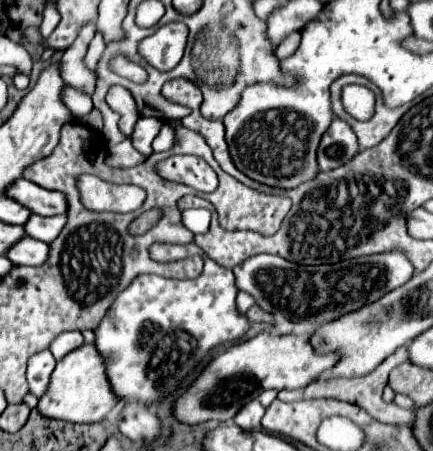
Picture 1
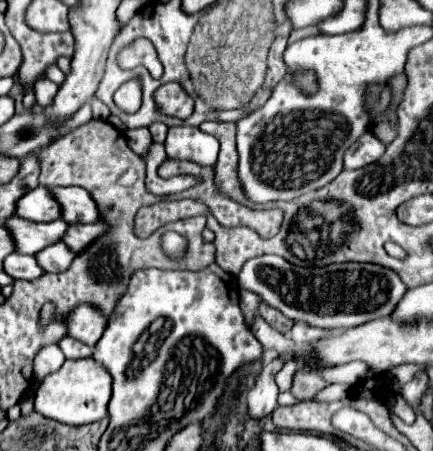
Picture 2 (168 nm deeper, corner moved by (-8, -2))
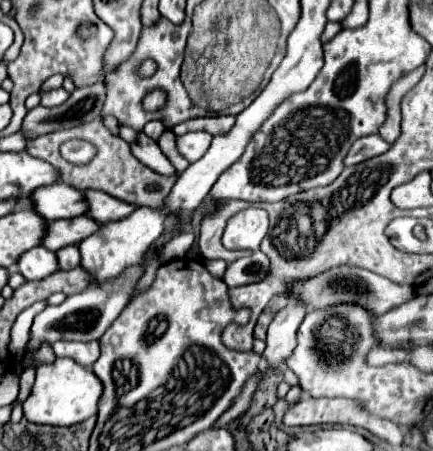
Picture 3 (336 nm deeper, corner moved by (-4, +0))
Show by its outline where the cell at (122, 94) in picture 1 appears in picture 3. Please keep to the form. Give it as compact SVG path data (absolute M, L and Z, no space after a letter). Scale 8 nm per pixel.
M140 132L138 144L132 144L130 148L132 148L132 154L134 154L140 162L144 162L146 166L150 166L154 172L164 174L164 176L178 176L176 168L174 168L174 166L170 164L170 160L160 152L158 144L156 144L154 140L150 140L148 136L144 136L142 132Z

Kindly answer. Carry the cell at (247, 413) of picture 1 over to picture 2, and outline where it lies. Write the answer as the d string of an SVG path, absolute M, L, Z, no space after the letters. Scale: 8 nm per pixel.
M274 358L264 364L262 374L256 378L256 384L246 392L246 404L248 404L248 414L254 420L262 420L272 410L278 406L278 386L274 382L274 374L280 370L284 364L284 358Z

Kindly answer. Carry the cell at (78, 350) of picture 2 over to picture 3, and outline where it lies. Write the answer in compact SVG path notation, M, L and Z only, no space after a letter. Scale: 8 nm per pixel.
M60 340L56 344L52 344L52 350L56 354L56 358L72 358L76 360L76 364L84 366L84 368L92 368L92 364L98 360L100 348L98 348L98 340L90 340L90 342L66 342Z

